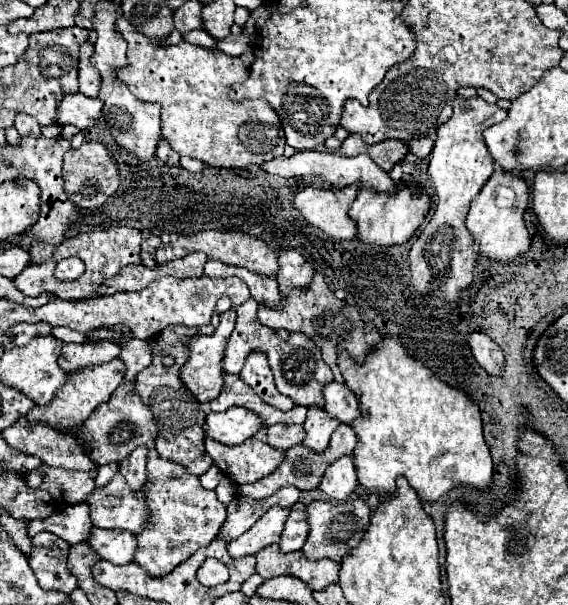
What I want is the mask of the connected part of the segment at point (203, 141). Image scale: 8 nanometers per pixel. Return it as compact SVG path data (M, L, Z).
M124 17L116 19L116 31L128 43L128 63L116 69L116 75L128 85L128 89L140 99L148 103L158 103L162 107L162 139L178 153L188 155L192 159L200 159L210 167L224 169L242 169L248 165L262 165L282 155L286 139L280 125L278 115L264 99L254 101L230 101L226 95L214 97L214 85L230 85L242 83L248 77L248 69L242 65L238 57L230 57L218 49L204 49L198 45L190 45L186 41L170 47L152 45L142 33L138 33Z

